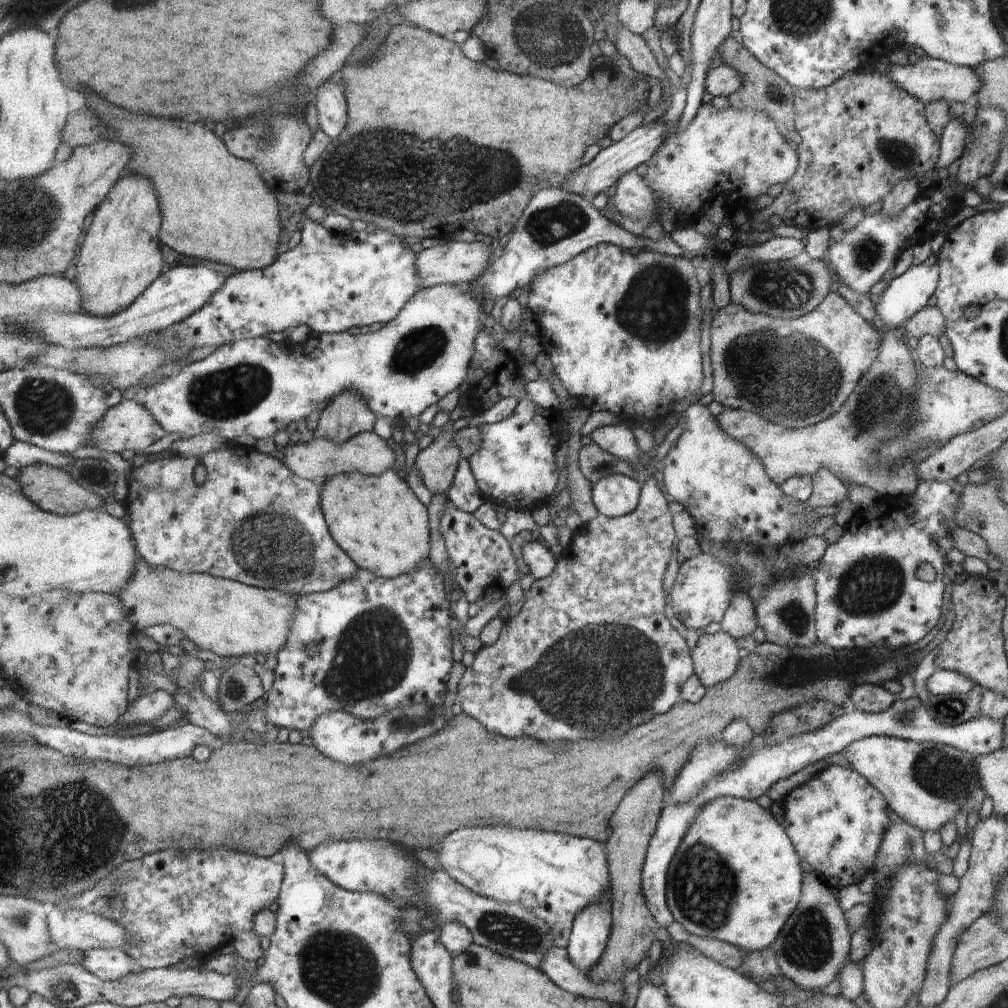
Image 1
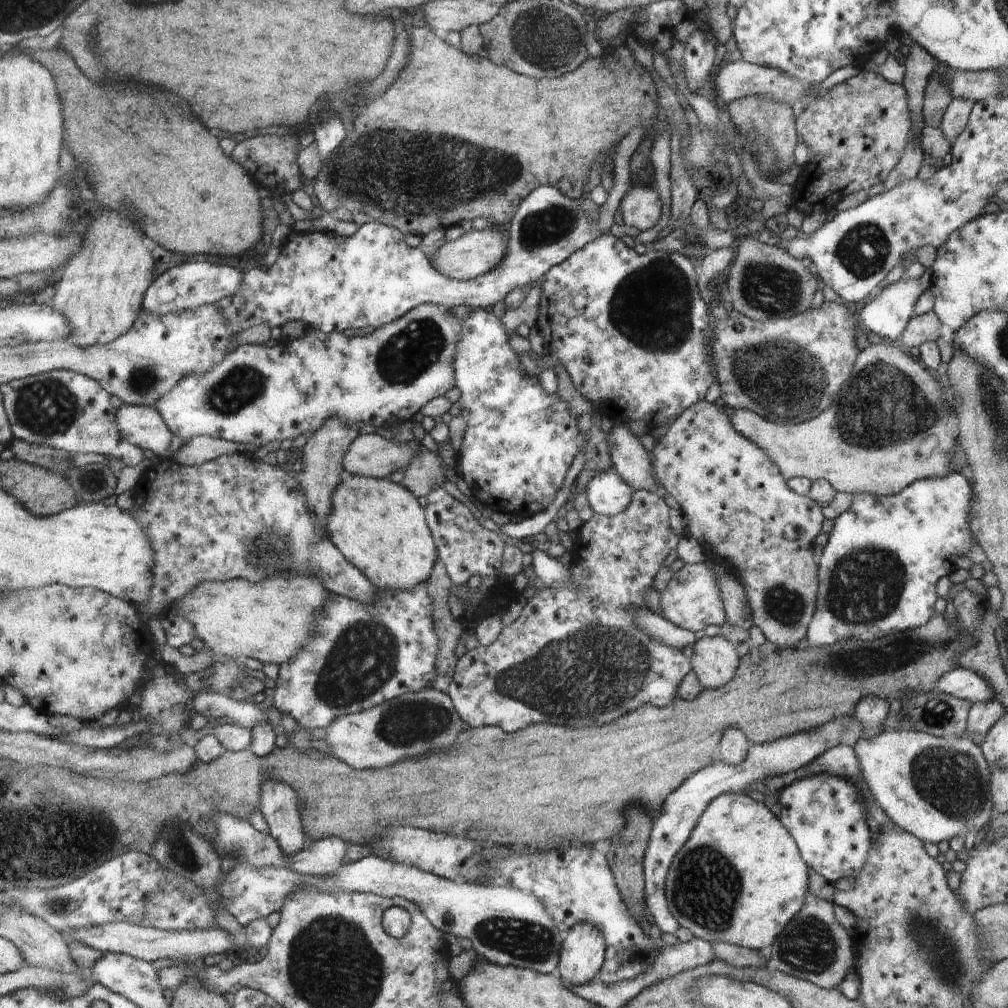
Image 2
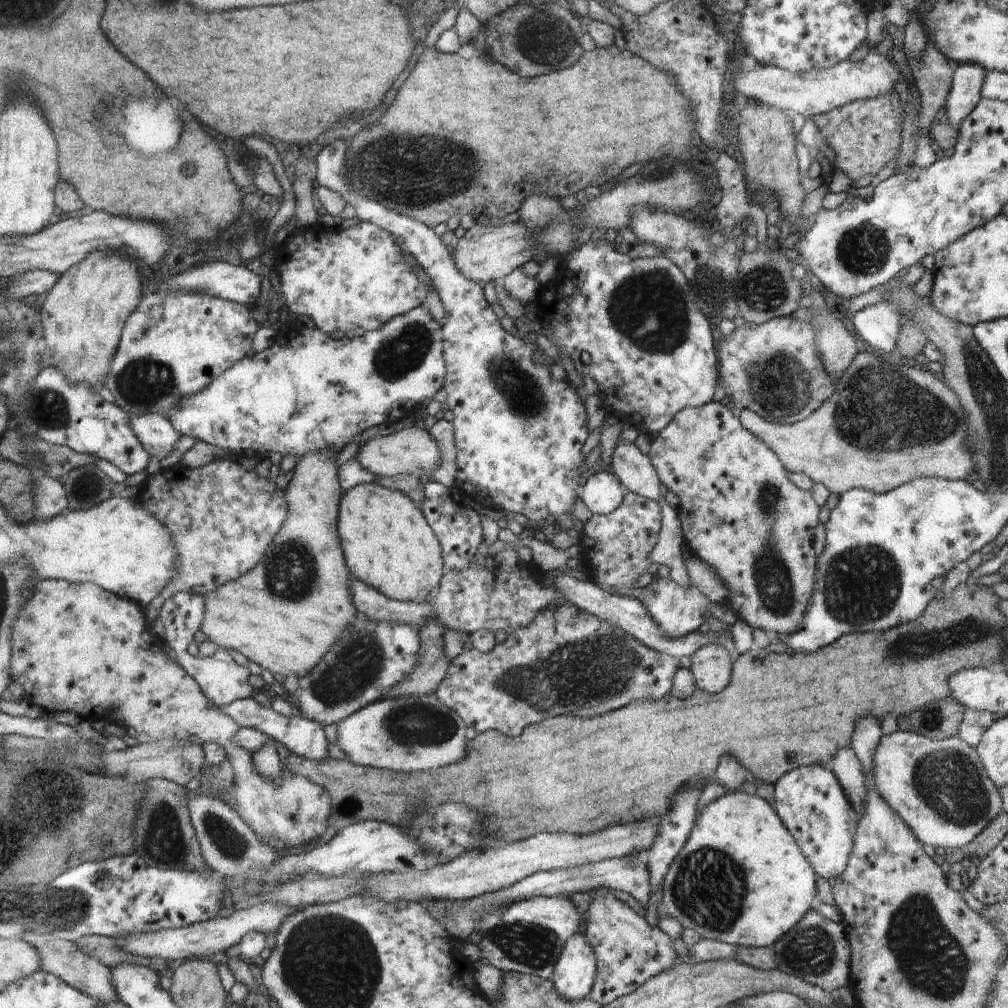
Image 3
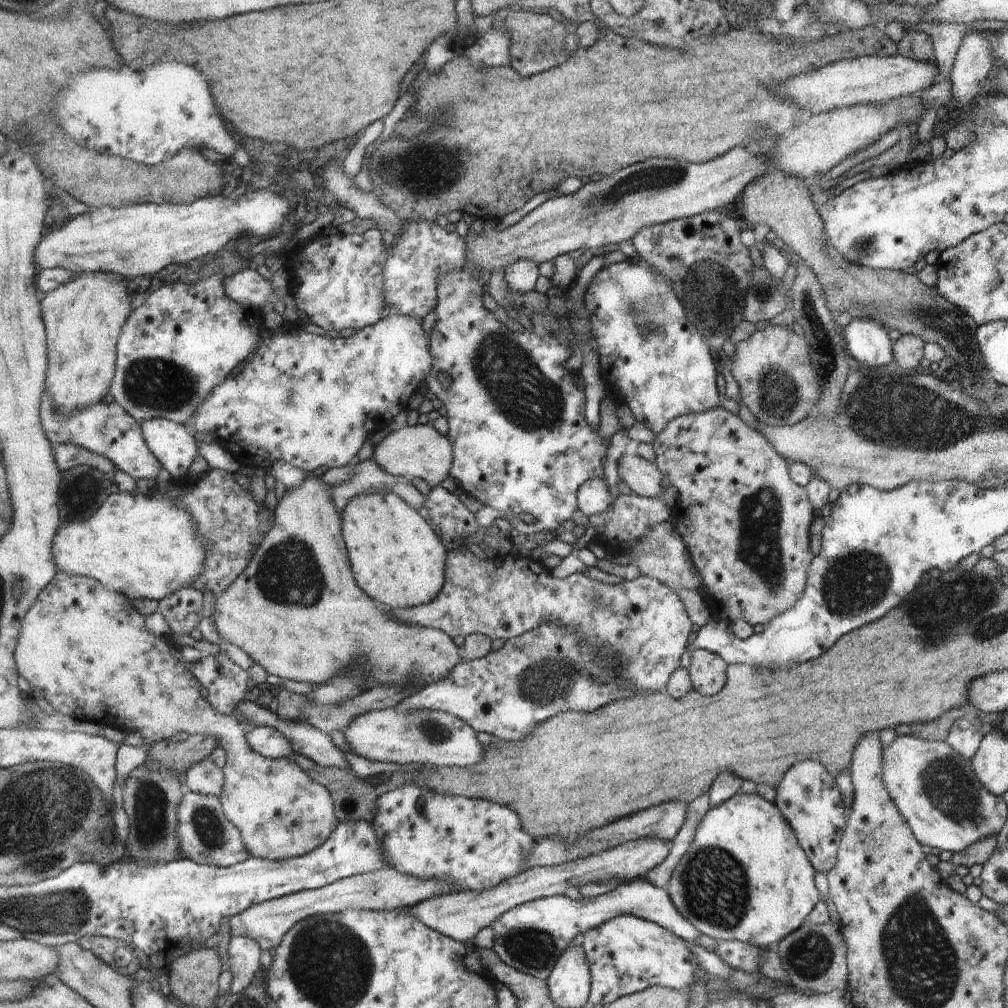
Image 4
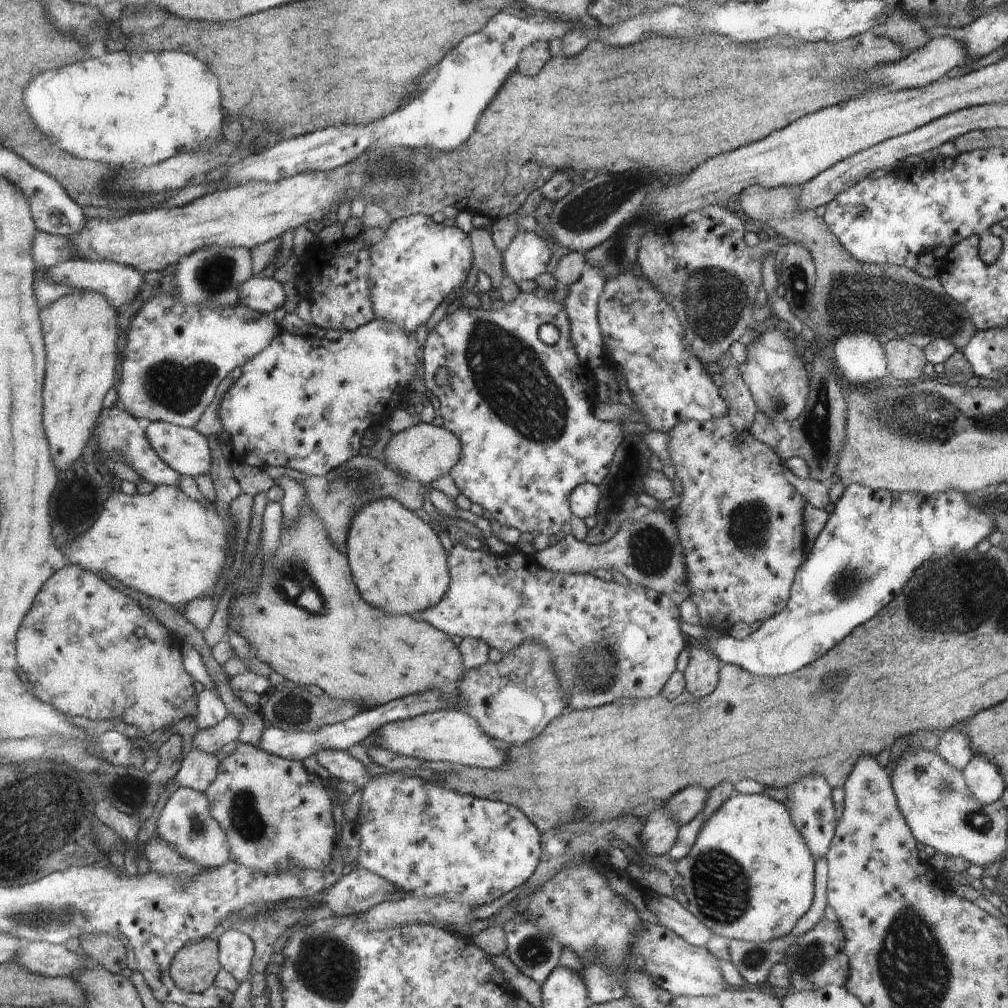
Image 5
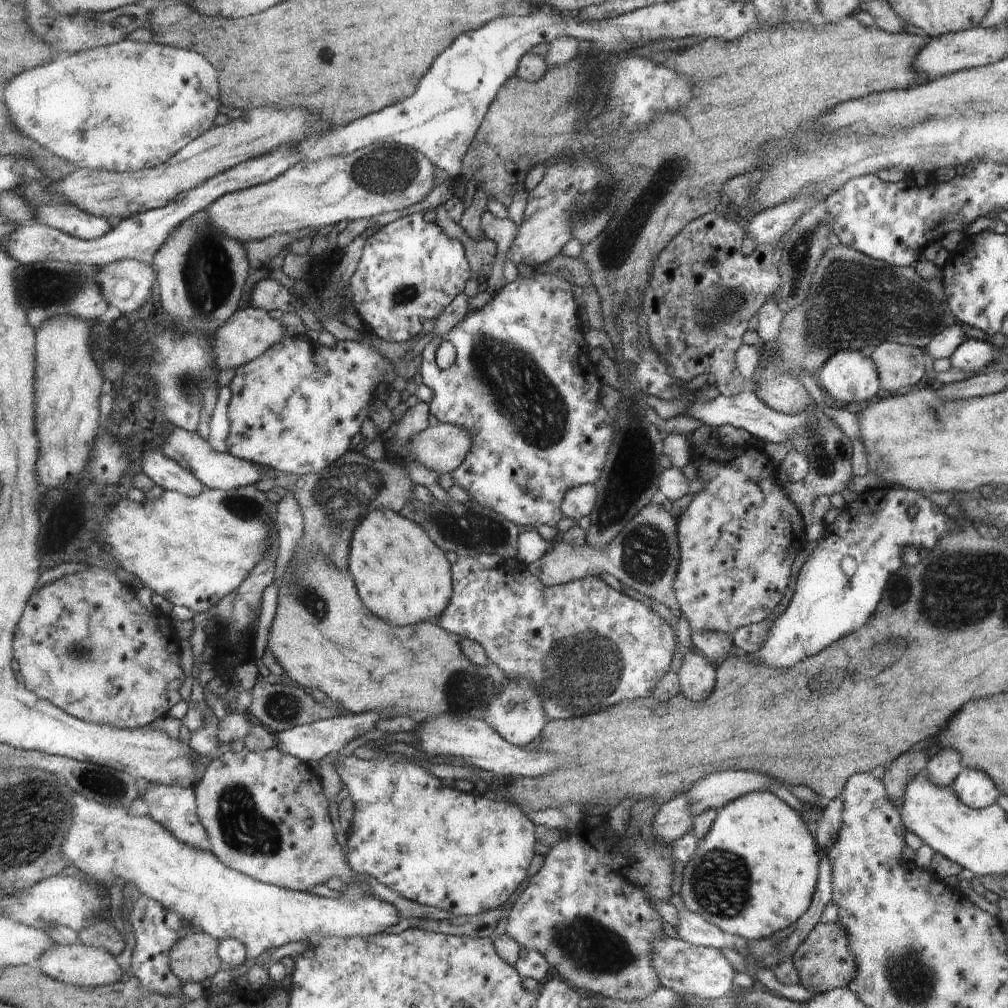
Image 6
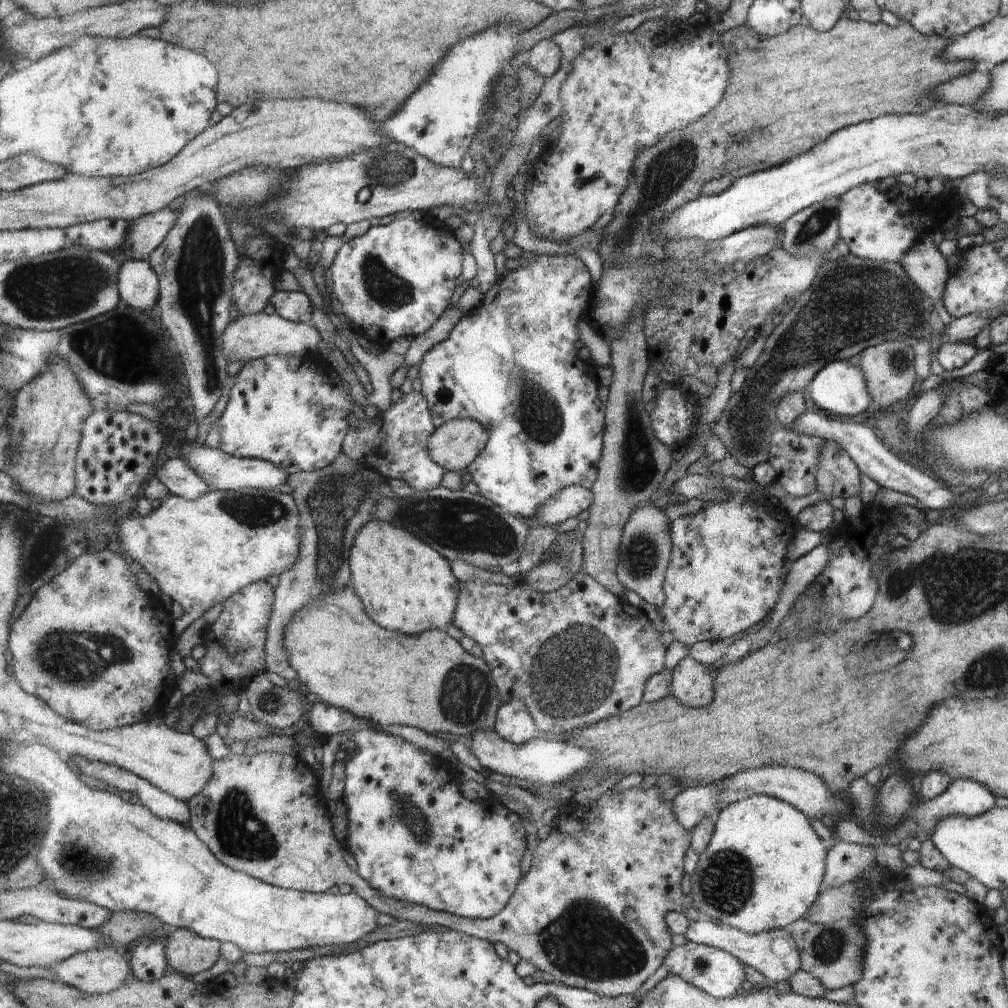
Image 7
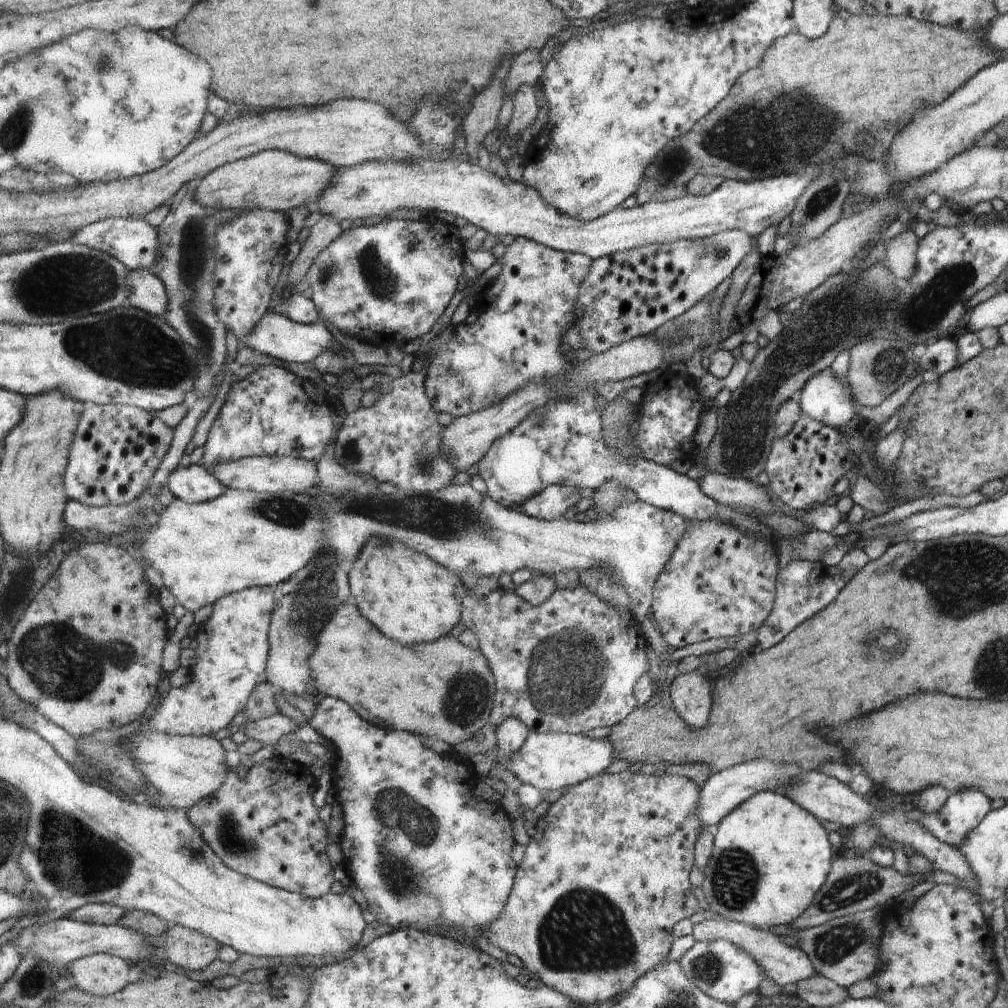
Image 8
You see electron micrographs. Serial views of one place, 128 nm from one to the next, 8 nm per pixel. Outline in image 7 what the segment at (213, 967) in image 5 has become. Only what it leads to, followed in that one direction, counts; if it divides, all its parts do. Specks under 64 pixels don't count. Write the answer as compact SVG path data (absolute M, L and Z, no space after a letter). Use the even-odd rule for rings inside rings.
M184 928L168 930L167 955L171 968L188 978L210 970L223 957L223 942Z

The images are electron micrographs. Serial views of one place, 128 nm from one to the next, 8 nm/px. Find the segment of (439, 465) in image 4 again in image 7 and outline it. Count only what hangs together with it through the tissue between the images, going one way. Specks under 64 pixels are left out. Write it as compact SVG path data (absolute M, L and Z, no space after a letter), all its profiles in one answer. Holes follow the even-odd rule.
M454 419L436 427L428 440L428 456L446 471L463 473L483 452L489 427L474 419Z

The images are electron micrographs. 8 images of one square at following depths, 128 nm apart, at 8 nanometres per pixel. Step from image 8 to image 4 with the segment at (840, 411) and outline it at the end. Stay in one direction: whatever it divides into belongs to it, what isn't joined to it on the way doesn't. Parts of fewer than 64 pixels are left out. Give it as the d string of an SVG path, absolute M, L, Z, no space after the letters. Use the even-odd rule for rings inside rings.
M862 317L852 320L844 328L843 336L853 359L861 366L878 369L893 362L894 342L888 337L889 332L875 318Z

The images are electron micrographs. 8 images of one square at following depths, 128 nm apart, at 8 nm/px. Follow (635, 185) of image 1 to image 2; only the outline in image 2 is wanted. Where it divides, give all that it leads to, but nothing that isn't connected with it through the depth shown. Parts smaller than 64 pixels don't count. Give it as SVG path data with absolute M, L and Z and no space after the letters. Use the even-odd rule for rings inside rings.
M630 186L619 204L623 224L644 231L652 228L662 214L661 200L656 189Z

